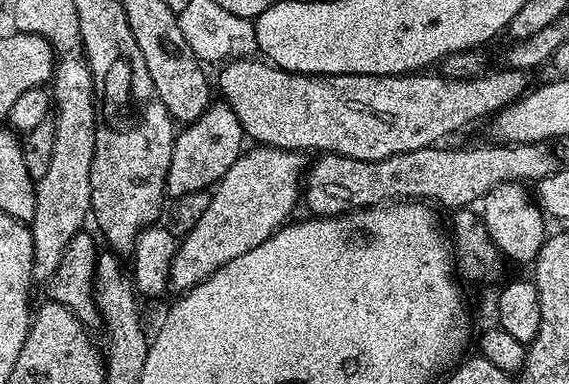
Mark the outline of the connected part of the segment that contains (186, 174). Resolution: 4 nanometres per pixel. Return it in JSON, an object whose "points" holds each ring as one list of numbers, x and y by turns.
{"points":[[211,102,204,114,200,114,200,118,185,125,174,137,172,166,168,166,166,179,167,193,176,197,213,189,242,155,242,140,244,133,240,118,236,118,236,114,225,102]]}

